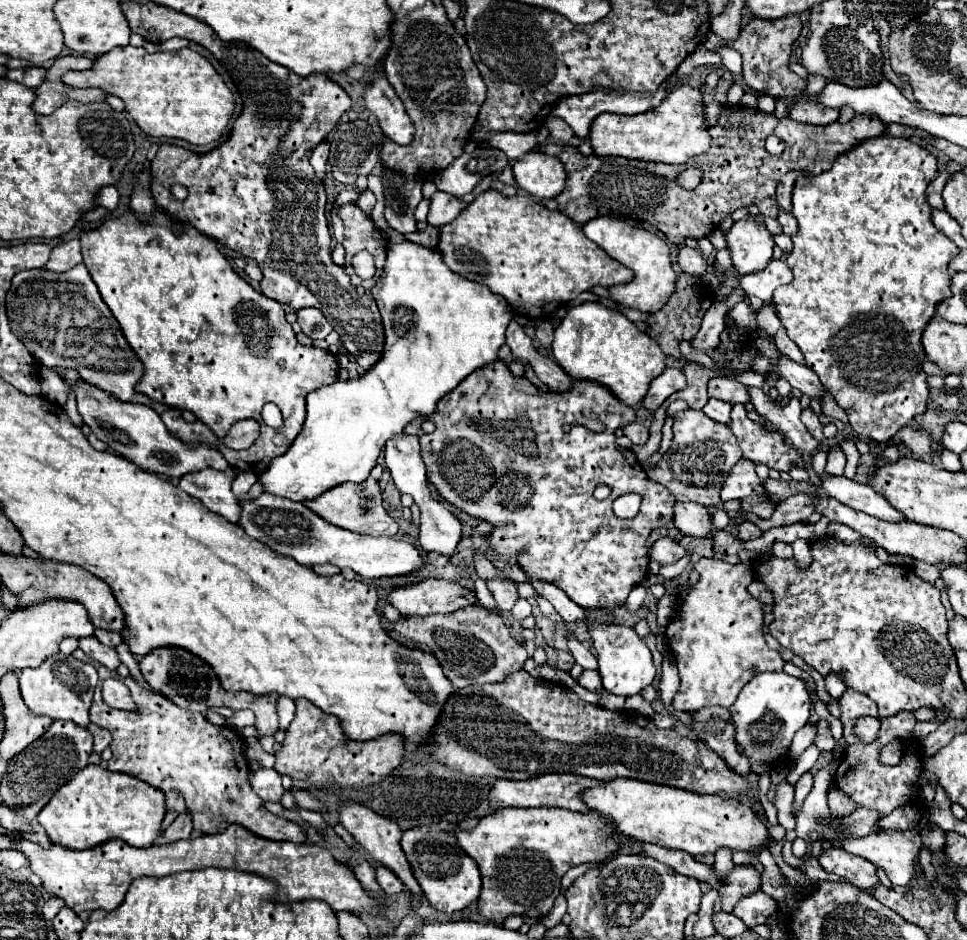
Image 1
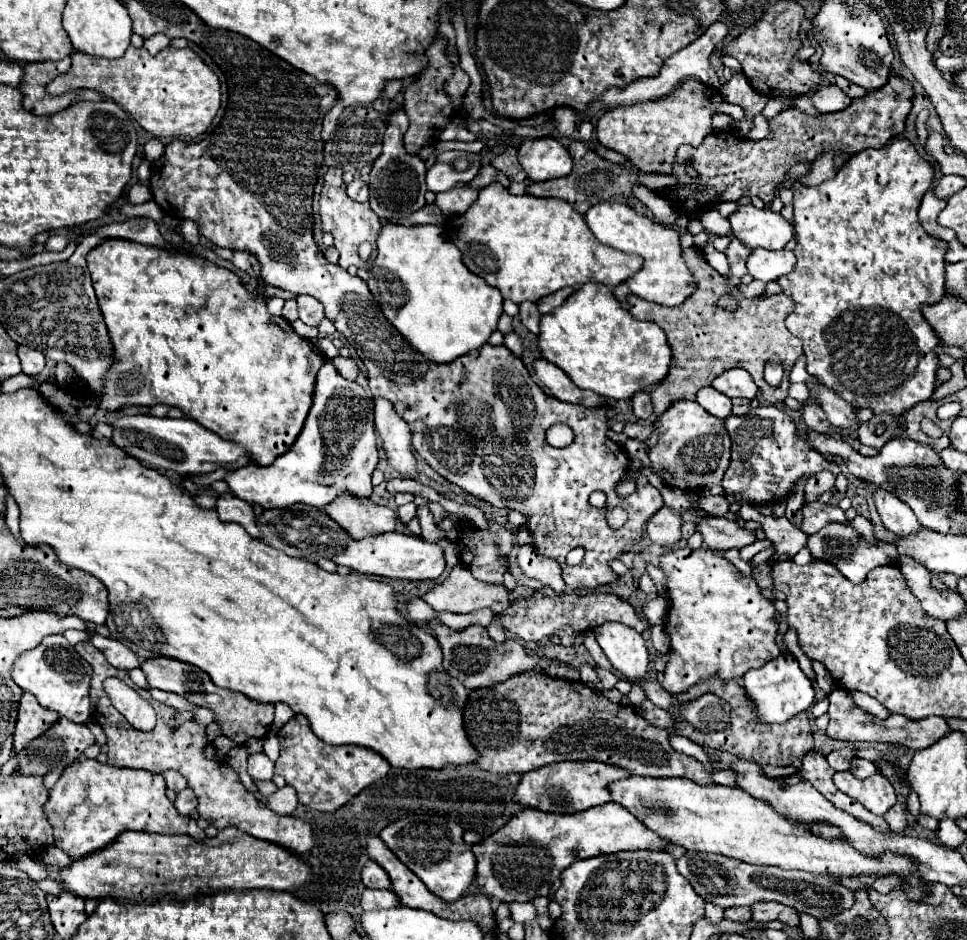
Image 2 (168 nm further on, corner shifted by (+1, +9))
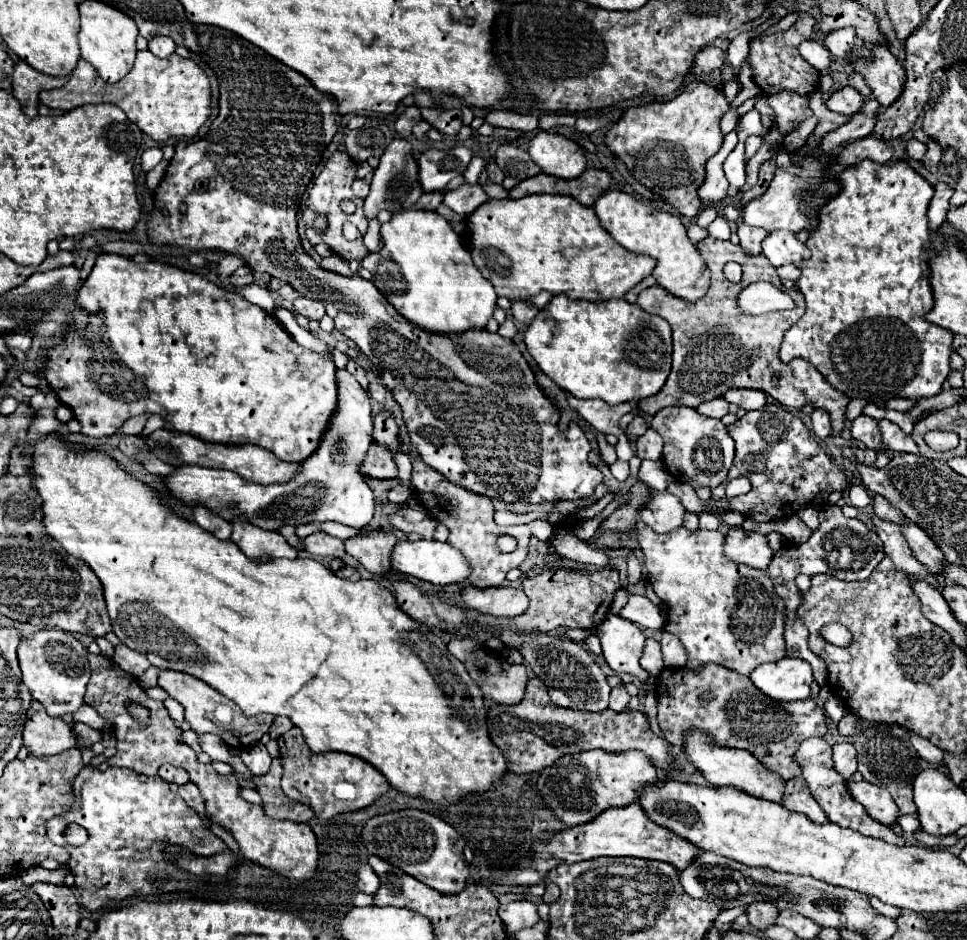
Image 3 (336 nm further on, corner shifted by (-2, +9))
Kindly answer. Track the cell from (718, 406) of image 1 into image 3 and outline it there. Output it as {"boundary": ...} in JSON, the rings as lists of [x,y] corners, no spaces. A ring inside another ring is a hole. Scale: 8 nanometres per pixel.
{"boundary":[[[719,396],[719,398],[713,398],[709,402],[703,402],[697,406],[697,412],[709,416],[709,418],[723,418],[727,412],[729,412],[729,402]]]}

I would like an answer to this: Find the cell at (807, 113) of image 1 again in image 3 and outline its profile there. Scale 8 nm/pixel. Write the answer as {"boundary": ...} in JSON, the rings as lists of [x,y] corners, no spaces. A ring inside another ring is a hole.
{"boundary":[[[845,86],[843,90],[837,90],[831,94],[831,98],[827,100],[827,108],[831,112],[837,112],[837,114],[845,114],[845,116],[853,116],[855,112],[861,110],[863,106],[863,96],[851,88],[851,86]]]}

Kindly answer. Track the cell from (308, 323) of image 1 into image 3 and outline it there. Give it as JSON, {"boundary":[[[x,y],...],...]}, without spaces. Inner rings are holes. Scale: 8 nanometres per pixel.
{"boundary":[[[303,296],[293,302],[293,310],[303,314],[309,320],[321,320],[325,316],[325,306],[323,304],[319,304],[315,300],[309,300],[309,298],[303,298]]]}

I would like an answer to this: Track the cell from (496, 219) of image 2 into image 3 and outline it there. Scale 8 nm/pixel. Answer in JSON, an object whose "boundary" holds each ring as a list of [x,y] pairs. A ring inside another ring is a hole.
{"boundary":[[[537,194],[537,196],[525,196],[525,198],[519,198],[519,200],[511,200],[511,198],[503,198],[503,200],[497,200],[497,198],[491,198],[489,202],[485,202],[483,206],[479,206],[469,218],[467,218],[467,228],[469,228],[469,252],[471,252],[471,258],[475,262],[475,266],[481,270],[481,274],[493,284],[495,292],[499,296],[505,296],[509,300],[529,300],[533,298],[535,294],[539,294],[541,290],[549,290],[551,294],[567,294],[569,298],[581,298],[581,300],[609,300],[609,298],[621,298],[627,290],[631,290],[635,284],[639,284],[643,278],[647,278],[653,268],[655,268],[655,258],[651,256],[643,256],[643,254],[633,254],[633,252],[627,252],[625,248],[621,248],[605,228],[601,228],[593,208],[583,208],[579,202],[575,202],[573,198],[567,198],[567,196],[557,196],[557,194]]]}

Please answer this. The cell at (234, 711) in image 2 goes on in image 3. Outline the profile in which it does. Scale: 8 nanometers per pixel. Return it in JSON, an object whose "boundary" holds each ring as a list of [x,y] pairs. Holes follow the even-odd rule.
{"boundary":[[[161,670],[159,672],[159,678],[157,678],[157,684],[173,698],[177,700],[183,708],[185,708],[185,720],[191,724],[191,728],[197,732],[197,734],[217,734],[225,740],[225,744],[233,746],[233,748],[245,748],[249,744],[253,744],[255,740],[239,740],[241,736],[247,736],[247,734],[265,734],[269,732],[271,724],[273,724],[273,716],[271,714],[259,714],[255,718],[247,718],[239,706],[235,706],[235,702],[229,702],[229,698],[223,698],[215,688],[203,684],[203,680],[195,678],[195,676],[189,676],[189,674],[183,674],[183,672],[175,672],[175,670]]]}

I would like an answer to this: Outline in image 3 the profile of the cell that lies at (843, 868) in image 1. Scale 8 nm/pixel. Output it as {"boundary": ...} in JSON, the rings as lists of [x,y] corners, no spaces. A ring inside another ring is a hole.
{"boundary":[[[803,776],[791,778],[787,782],[783,806],[789,808],[789,810],[793,810],[793,812],[805,814],[815,824],[827,824],[829,822],[827,814],[823,814],[821,806],[817,806],[815,798],[811,796],[811,790],[809,790],[809,786],[807,786],[807,782],[805,782]]]}

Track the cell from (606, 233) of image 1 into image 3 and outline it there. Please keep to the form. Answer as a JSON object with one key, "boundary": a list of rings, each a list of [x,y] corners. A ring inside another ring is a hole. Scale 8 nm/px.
{"boundary":[[[607,190],[603,196],[597,198],[593,208],[601,226],[613,236],[617,244],[621,244],[629,252],[647,254],[657,260],[657,266],[653,270],[657,286],[665,288],[669,294],[685,302],[697,302],[707,294],[709,270],[703,258],[699,256],[697,248],[689,242],[687,230],[681,224],[679,216],[637,202],[633,196],[619,190]]]}

